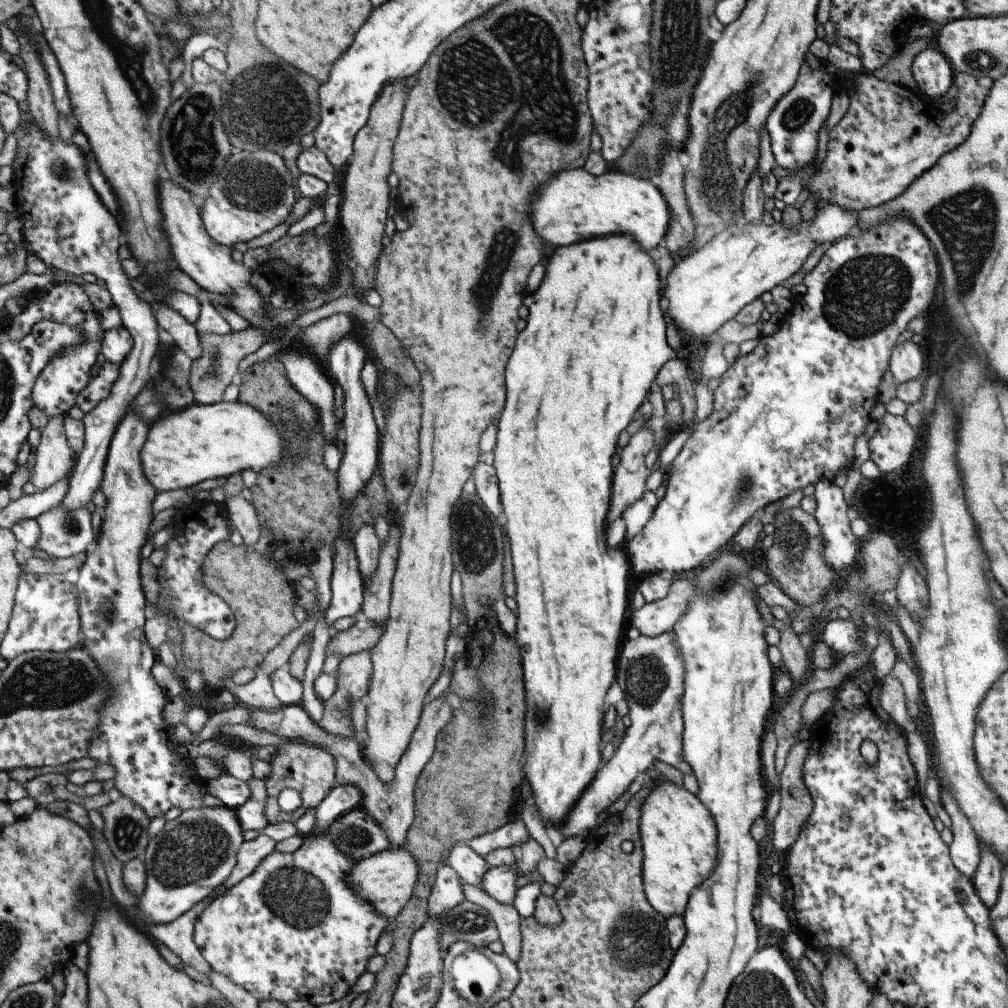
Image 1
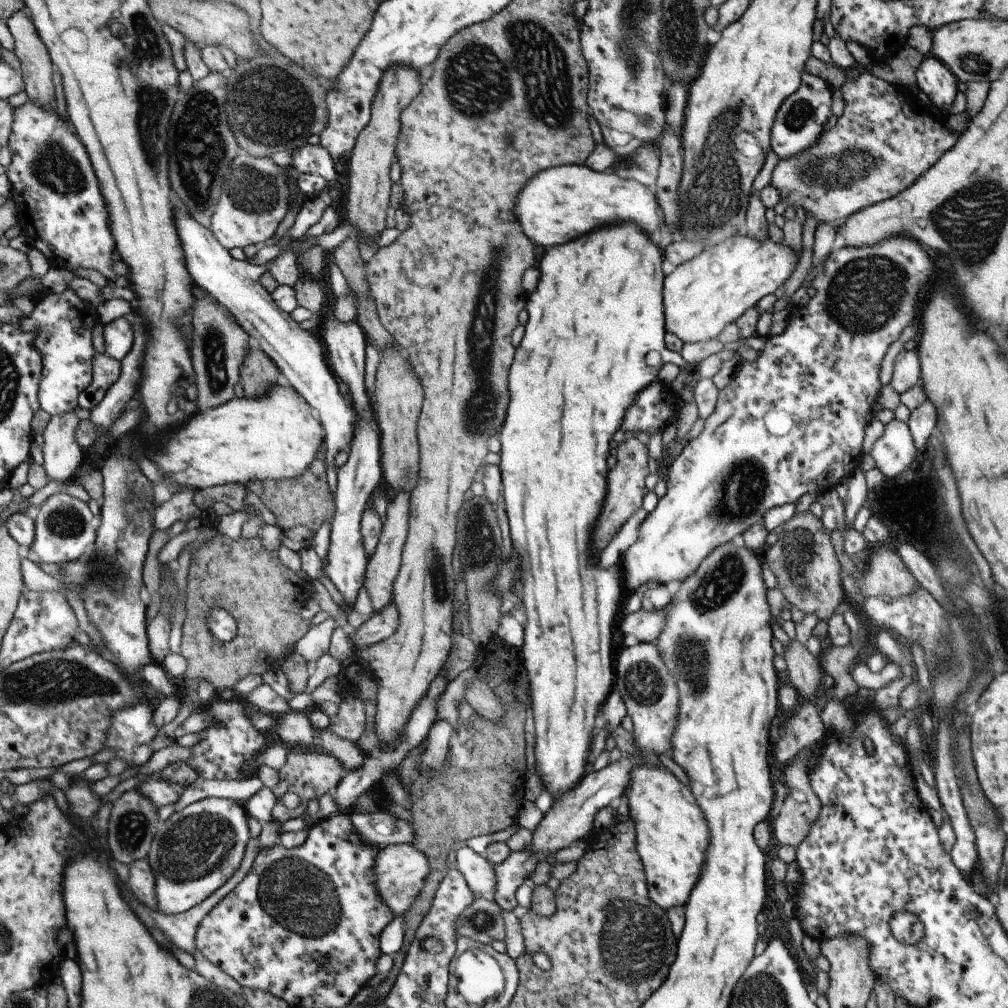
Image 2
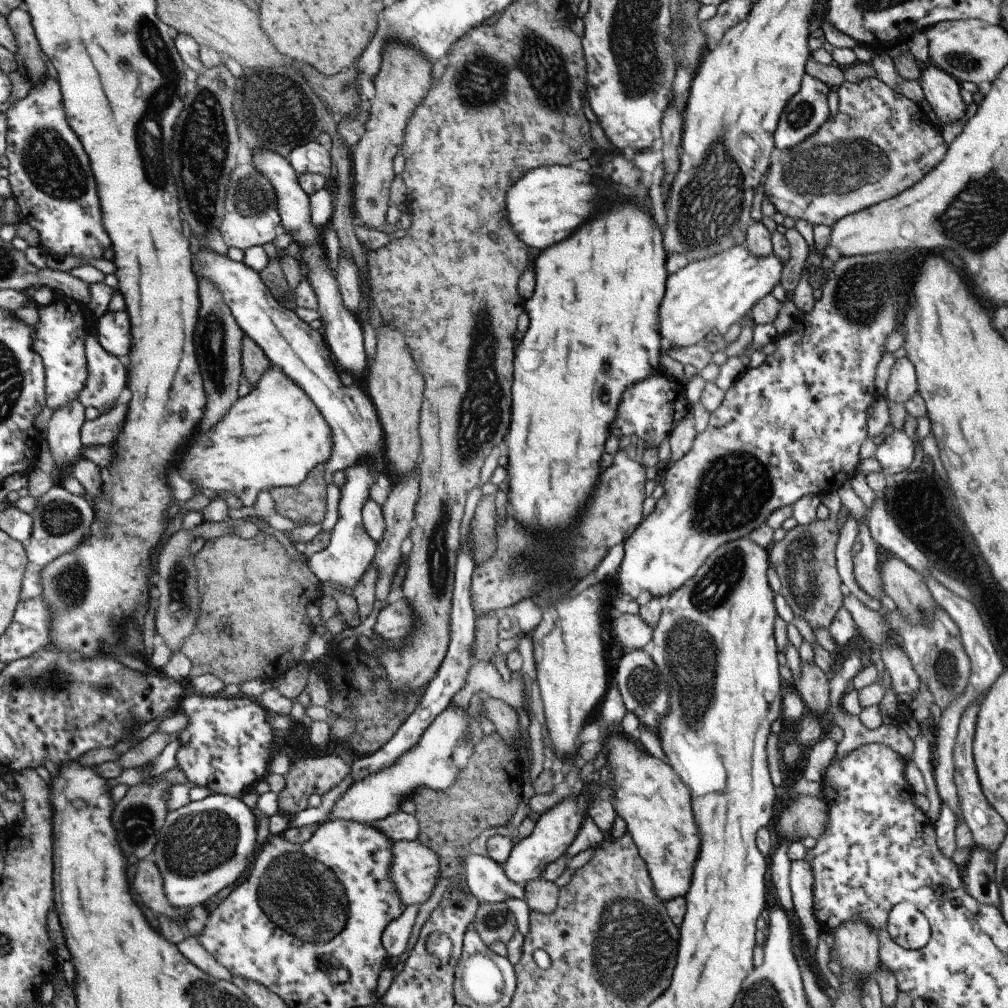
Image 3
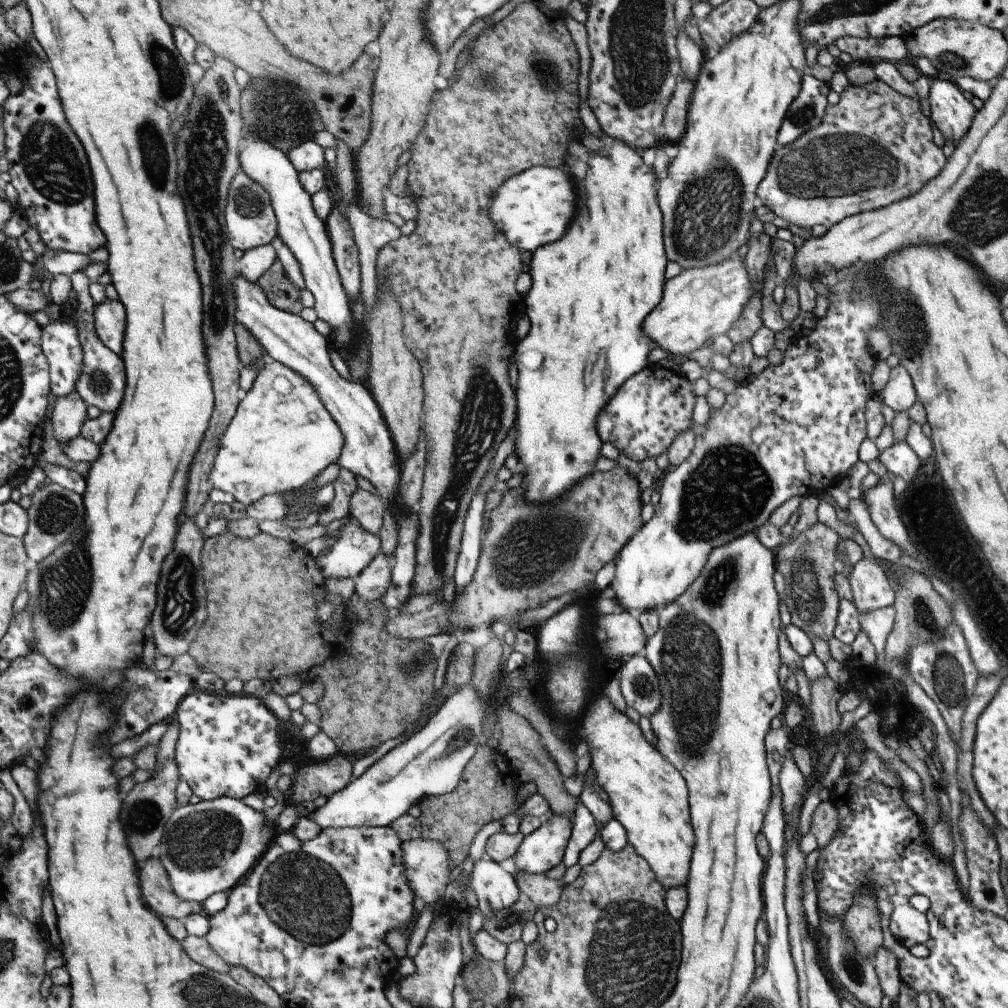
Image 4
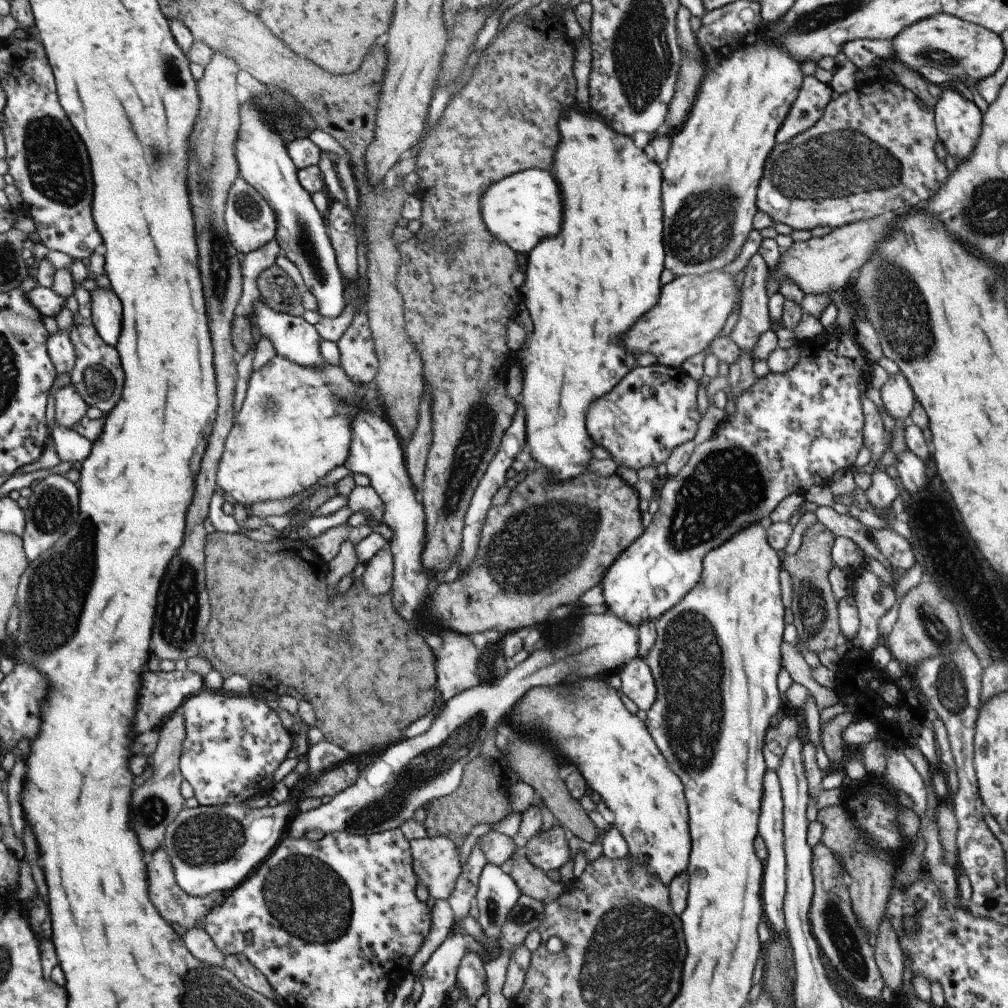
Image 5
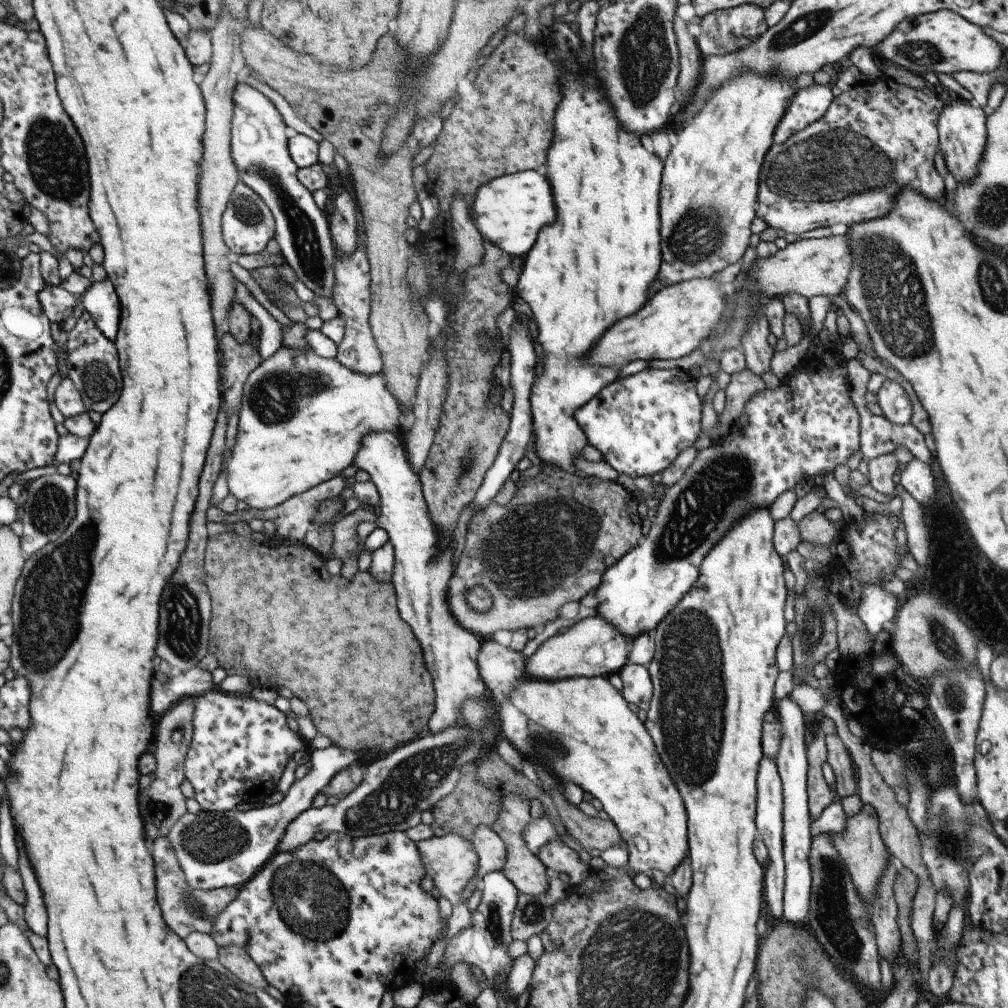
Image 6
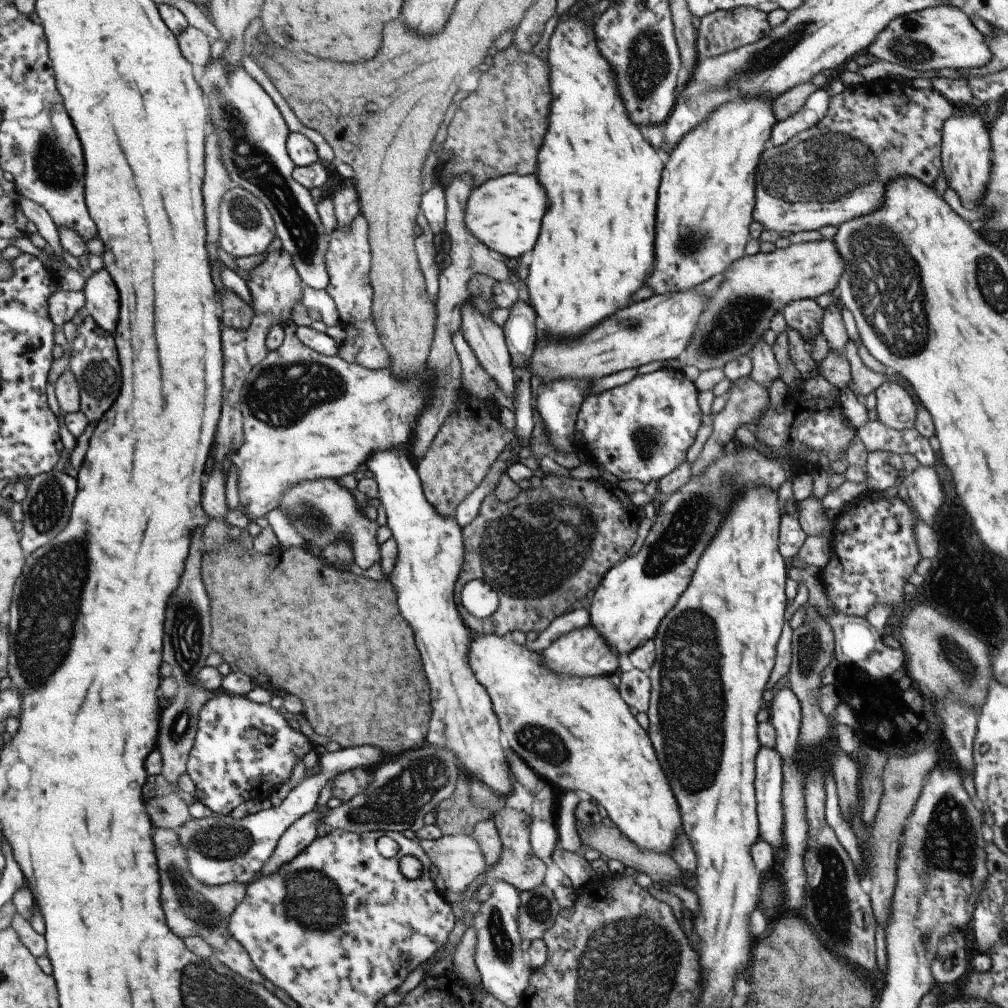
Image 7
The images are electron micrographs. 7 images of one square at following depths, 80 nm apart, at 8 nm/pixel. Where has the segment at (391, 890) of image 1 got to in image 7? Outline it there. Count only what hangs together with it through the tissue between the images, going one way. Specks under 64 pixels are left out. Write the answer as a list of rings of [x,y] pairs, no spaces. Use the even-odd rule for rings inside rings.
[[[409,830],[401,832],[407,840],[415,840],[429,862],[431,866],[434,866],[437,875],[443,880],[445,890],[459,894],[465,891],[479,874],[485,871],[485,860],[483,860],[483,854],[477,846],[477,842],[472,836],[467,835],[442,835],[436,840],[417,840],[414,833]]]

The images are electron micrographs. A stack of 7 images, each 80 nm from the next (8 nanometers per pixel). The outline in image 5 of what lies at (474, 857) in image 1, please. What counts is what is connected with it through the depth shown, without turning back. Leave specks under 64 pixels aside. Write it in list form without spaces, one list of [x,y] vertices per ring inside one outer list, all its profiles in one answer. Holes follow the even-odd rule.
[[[486,863],[483,866],[477,880],[477,894],[474,898],[479,911],[477,923],[481,926],[481,934],[487,942],[502,945],[499,940],[501,926],[520,896],[509,874],[505,874],[499,866],[493,864]]]

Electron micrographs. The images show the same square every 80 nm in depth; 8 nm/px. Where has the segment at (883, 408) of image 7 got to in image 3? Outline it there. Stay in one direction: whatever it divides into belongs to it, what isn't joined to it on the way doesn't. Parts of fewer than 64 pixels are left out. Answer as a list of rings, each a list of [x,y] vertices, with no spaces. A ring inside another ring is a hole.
[[[903,356],[903,358],[895,360],[890,372],[883,396],[887,396],[891,402],[899,402],[899,404],[903,405],[903,402],[907,402],[916,392],[915,368],[909,358]]]

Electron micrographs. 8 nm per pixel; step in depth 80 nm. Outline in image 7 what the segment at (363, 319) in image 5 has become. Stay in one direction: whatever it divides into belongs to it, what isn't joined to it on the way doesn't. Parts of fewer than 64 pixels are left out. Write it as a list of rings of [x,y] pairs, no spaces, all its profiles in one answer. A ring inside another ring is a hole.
[[[358,213],[347,230],[333,230],[328,235],[325,252],[325,270],[329,282],[324,289],[336,307],[344,338],[338,345],[337,356],[347,364],[357,364],[367,370],[383,370],[389,367],[389,356],[371,322],[372,289],[369,284],[370,250],[365,218]]]

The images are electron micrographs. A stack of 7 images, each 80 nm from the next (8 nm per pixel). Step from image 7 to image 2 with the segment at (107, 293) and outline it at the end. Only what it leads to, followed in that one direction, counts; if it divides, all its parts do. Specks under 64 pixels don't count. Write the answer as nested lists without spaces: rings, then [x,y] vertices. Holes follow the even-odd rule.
[[[127,316],[119,317],[110,323],[103,324],[105,352],[122,361],[133,350],[133,328]]]

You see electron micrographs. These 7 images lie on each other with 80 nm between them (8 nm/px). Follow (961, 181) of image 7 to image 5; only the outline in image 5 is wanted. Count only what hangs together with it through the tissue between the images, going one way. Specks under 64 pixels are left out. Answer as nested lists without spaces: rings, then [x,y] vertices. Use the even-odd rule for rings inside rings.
[[[948,85],[942,86],[942,94],[933,106],[934,126],[937,141],[942,145],[946,154],[955,159],[959,164],[967,158],[967,154],[973,152],[977,136],[979,136],[979,124],[981,124],[981,112],[972,101],[962,98]]]

